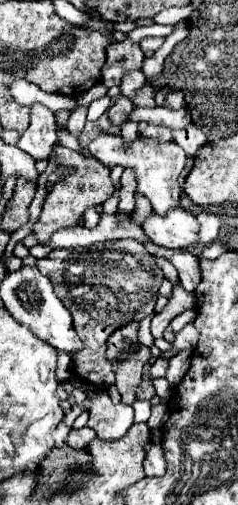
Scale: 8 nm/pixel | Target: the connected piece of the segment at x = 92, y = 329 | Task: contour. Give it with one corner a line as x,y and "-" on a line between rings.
138,241
98,243
90,249
54,249
48,257
38,259
38,269
52,281
54,293
72,313
74,329
82,341
82,349
72,355
76,375
96,387
108,389
114,385
114,371
104,357
108,337
130,321
142,321
154,311
162,269

